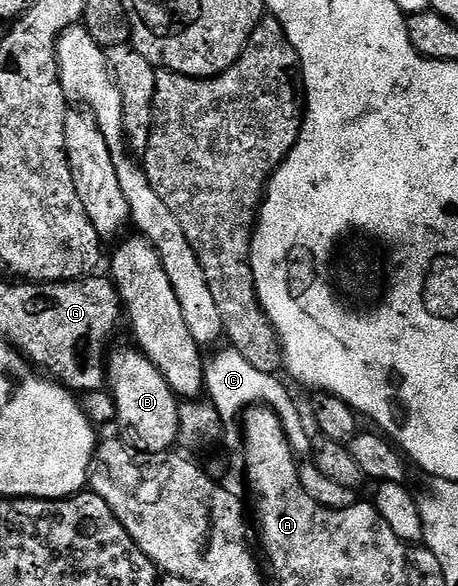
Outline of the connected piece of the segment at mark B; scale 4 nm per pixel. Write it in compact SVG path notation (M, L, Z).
M137 348L115 350L107 358L107 386L113 389L117 422L125 429L124 437L129 445L146 454L170 453L179 436L179 398L145 353Z

